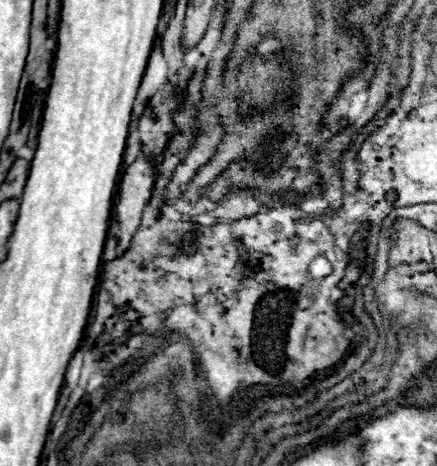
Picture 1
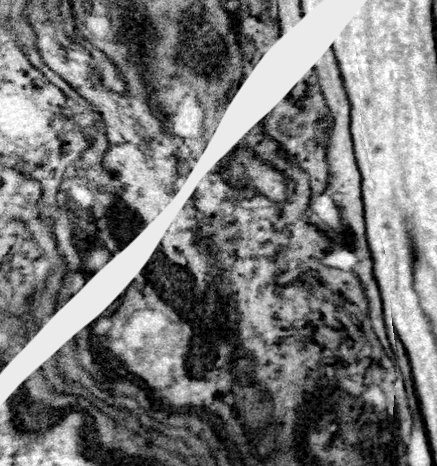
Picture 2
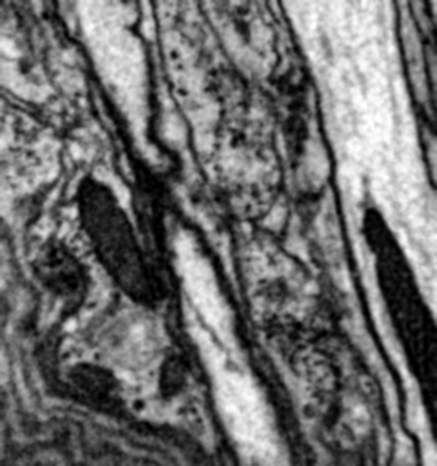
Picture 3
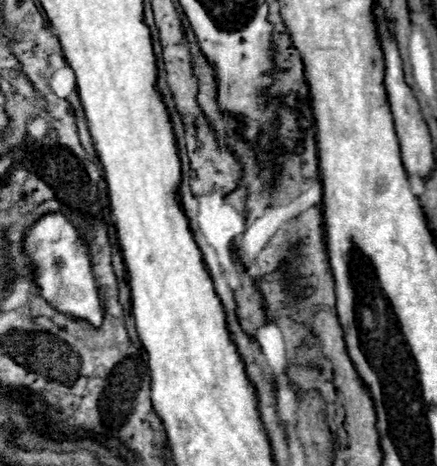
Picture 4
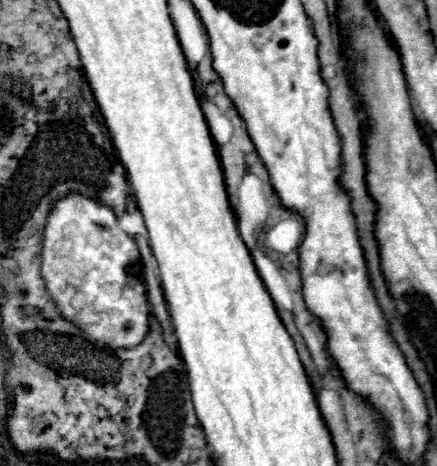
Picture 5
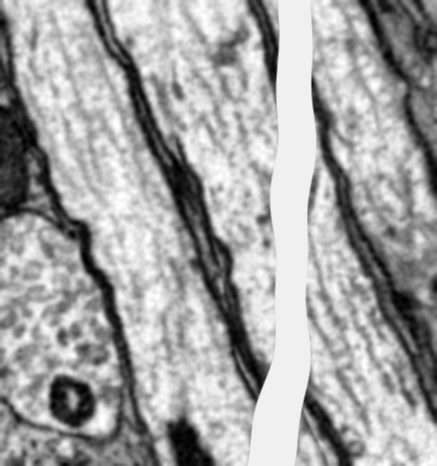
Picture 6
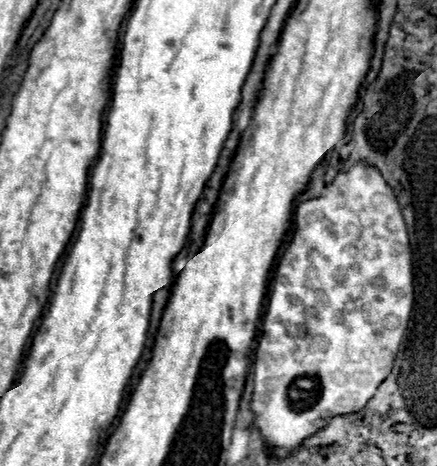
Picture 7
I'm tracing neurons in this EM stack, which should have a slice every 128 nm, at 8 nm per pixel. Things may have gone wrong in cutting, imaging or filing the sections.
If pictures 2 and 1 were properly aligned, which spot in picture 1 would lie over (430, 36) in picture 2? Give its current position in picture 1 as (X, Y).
(49, 66)

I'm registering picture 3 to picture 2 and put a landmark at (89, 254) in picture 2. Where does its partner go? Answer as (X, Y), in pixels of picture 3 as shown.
(85, 279)

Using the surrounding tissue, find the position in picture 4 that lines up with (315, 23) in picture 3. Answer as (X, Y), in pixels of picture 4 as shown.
(303, 21)

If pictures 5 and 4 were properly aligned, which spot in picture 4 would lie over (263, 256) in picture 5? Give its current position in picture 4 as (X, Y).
(225, 265)

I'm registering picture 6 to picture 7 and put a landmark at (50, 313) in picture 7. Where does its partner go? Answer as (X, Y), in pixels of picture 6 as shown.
(383, 312)

